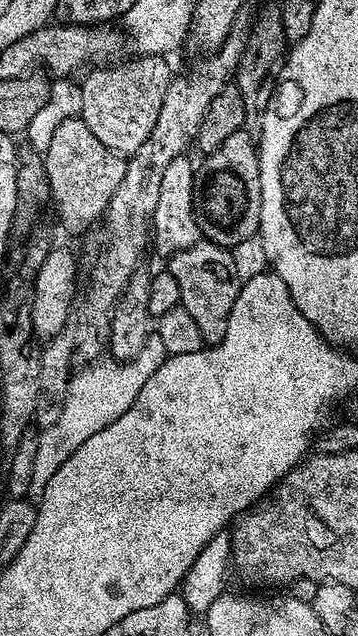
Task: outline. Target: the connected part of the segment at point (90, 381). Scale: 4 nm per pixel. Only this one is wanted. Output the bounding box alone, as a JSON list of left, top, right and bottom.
[30,334,168,498]

